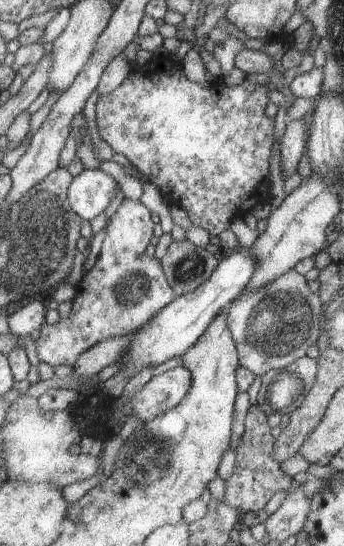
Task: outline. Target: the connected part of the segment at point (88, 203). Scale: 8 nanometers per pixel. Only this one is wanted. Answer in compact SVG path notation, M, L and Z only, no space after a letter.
M86 169L75 176L69 189L70 208L83 221L91 221L102 214L118 192L119 183L111 173Z

